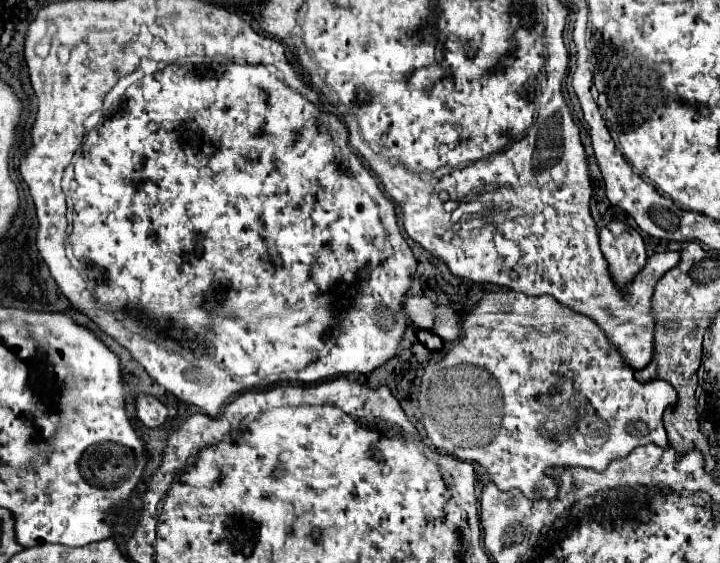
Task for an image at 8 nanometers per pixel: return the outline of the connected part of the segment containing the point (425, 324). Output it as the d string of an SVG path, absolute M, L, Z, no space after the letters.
M408 295L404 299L404 311L410 321L420 329L432 329L434 325L434 303L426 295Z

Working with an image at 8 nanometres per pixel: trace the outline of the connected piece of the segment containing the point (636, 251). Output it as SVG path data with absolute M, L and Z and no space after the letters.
M610 221L600 231L600 247L610 263L610 273L620 287L626 287L628 281L632 281L632 277L644 267L644 239L624 221Z

